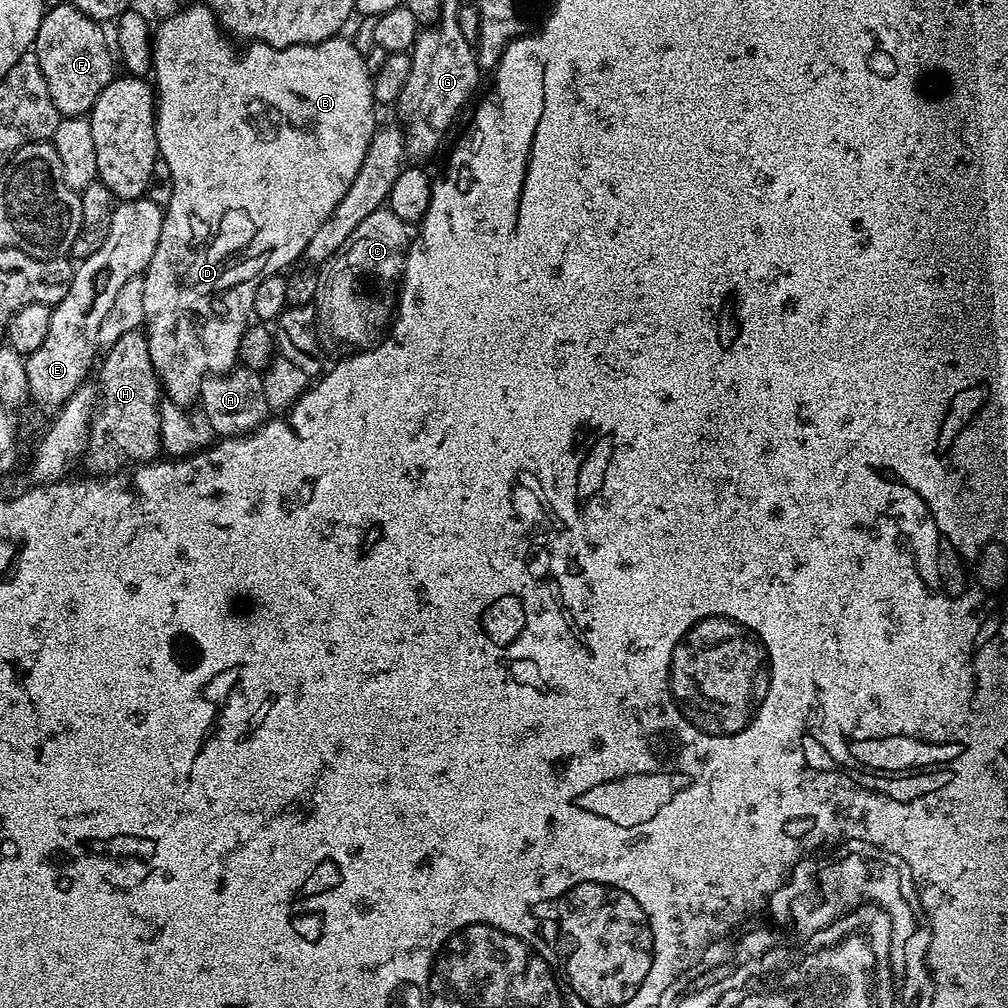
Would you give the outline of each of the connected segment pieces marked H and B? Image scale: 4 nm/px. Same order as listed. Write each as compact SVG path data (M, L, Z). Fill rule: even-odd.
M140 328L122 334L106 355L104 361L99 361L98 403L88 427L88 447L83 457L87 466L99 474L114 474L120 470L120 462L126 462L126 454L146 454L146 462L161 455L162 388L150 358L148 337Z
M203 2L188 4L185 8L184 6L185 4L179 10L165 15L163 19L161 19L164 21L161 22L160 29L158 27L155 29L154 39L152 41L151 75L153 77L156 76L156 80L154 79L154 96L156 101L156 141L158 142L158 150L160 151L159 159L166 162L166 166L170 170L170 176L172 178L172 197L170 198L168 207L164 209L164 221L162 222L162 234L160 235L161 238L164 240L304 240L309 243L310 238L314 238L318 226L322 226L322 222L326 222L330 218L334 206L338 206L338 202L342 198L342 194L346 194L350 182L354 182L354 178L358 174L358 170L366 158L366 150L370 146L372 136L376 133L378 127L378 121L376 121L378 105L376 99L372 97L373 73L368 71L368 68L364 65L363 59L358 58L358 51L355 45L352 42L346 42L346 44L343 44L343 35L340 34L331 36L329 40L324 40L320 44L295 44L286 49L272 48L268 44L252 42L245 47L248 49L245 50L244 56L240 56L236 60L235 46L237 47L237 45L222 31L216 15L213 14L211 8L207 8Z

